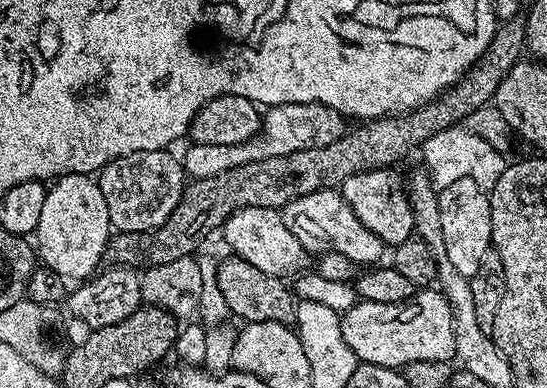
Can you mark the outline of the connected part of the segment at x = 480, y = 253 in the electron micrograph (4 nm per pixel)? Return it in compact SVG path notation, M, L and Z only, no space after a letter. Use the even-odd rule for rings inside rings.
M471 179L454 181L453 185L439 191L439 212L441 213L441 241L445 243L445 257L449 257L449 262L453 265L453 269L457 269L457 273L468 277L477 273L477 268L481 265L485 253L492 250L491 200L488 192Z

